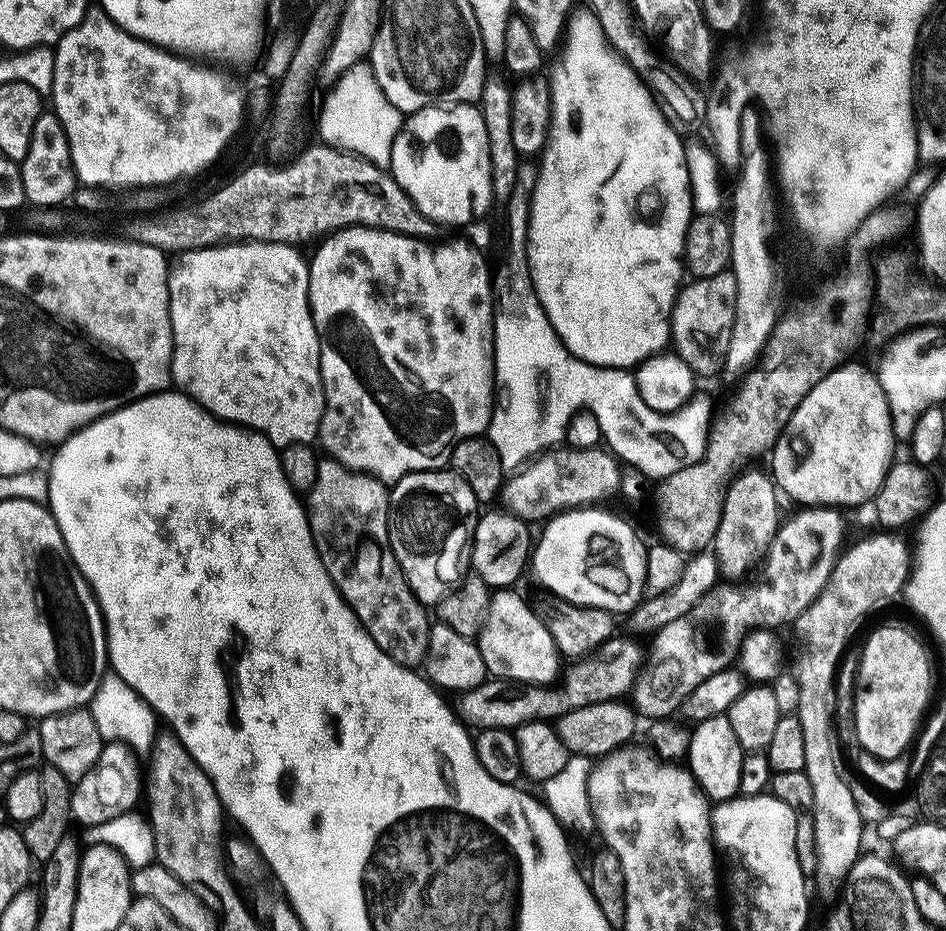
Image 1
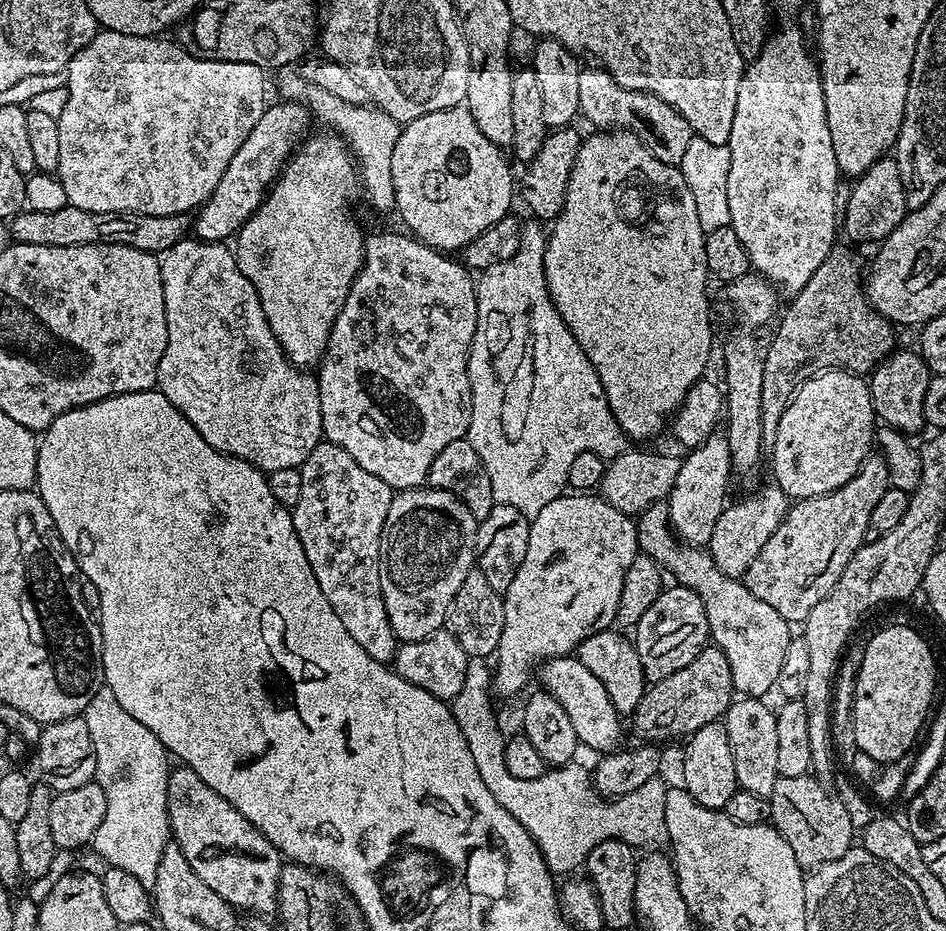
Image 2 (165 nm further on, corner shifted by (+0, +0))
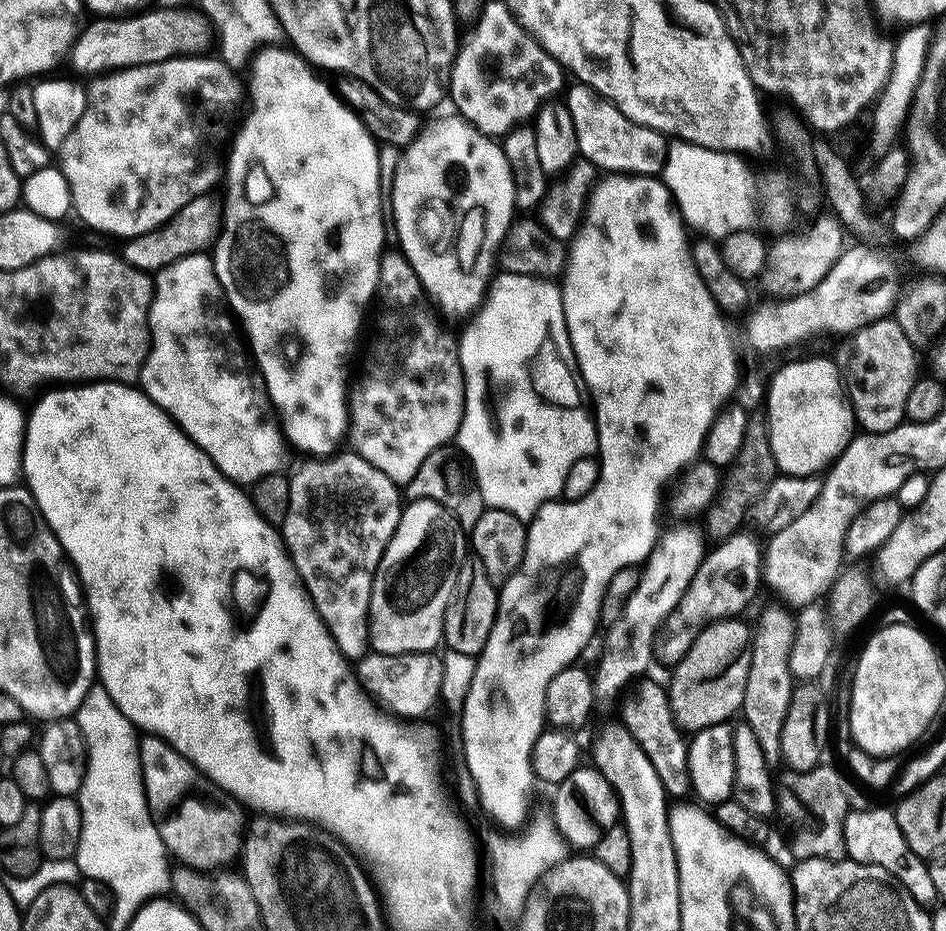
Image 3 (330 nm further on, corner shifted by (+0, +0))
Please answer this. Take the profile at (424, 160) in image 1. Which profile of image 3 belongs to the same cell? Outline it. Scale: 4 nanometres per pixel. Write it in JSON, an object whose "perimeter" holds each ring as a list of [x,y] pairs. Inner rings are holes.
{"perimeter":[[[451,115],[433,124],[425,123],[407,148],[399,153],[400,161],[392,172],[390,206],[394,210],[394,218],[391,223],[400,239],[399,251],[410,262],[414,274],[418,274],[429,301],[441,313],[467,317],[484,303],[494,276],[490,265],[476,263],[480,256],[488,256],[492,251],[495,253],[503,245],[517,206],[514,182],[503,147],[493,137],[482,135],[459,115]]]}

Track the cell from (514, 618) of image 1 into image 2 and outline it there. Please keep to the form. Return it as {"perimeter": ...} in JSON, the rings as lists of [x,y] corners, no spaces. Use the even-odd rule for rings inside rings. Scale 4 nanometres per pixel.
{"perimeter":[[[569,654],[545,659],[539,665],[538,676],[539,672],[539,687],[554,698],[558,698],[562,710],[566,710],[570,723],[574,725],[574,734],[585,749],[593,748],[596,754],[605,754],[612,752],[620,744],[618,742],[622,717],[616,711],[614,702],[610,702],[610,694],[606,694],[602,682],[598,682],[598,678],[594,678],[594,674],[590,674],[590,670],[582,666],[579,658]]]}

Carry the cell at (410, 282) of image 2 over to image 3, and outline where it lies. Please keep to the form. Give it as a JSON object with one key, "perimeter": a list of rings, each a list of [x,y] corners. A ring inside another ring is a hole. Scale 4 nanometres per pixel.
{"perimeter":[[[399,250],[385,251],[380,257],[378,304],[379,300],[381,316],[376,320],[376,328],[384,333],[373,342],[372,352],[376,356],[385,356],[388,360],[370,361],[368,373],[357,382],[353,392],[351,389],[351,447],[357,456],[366,458],[366,462],[382,470],[386,478],[390,478],[398,486],[406,486],[410,478],[418,474],[418,466],[426,462],[431,452],[455,441],[464,417],[464,371],[460,365],[457,337],[440,329],[440,324],[436,321],[437,313],[430,307],[418,274],[414,274],[410,262]]]}

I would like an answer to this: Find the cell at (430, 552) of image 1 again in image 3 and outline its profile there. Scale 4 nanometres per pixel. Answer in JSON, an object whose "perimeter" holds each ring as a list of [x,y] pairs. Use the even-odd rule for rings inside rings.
{"perimeter":[[[416,498],[408,503],[403,505],[398,526],[378,562],[370,594],[368,643],[371,651],[382,654],[430,652],[443,641],[446,606],[454,594],[460,563],[466,558],[466,532],[451,512],[433,500]]]}

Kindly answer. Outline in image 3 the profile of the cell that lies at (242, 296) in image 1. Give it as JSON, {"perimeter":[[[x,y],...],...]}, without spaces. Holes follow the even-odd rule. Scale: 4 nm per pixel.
{"perimeter":[[[211,255],[178,258],[178,262],[170,262],[170,266],[155,273],[148,315],[150,347],[138,384],[215,462],[225,478],[241,486],[251,486],[283,469],[286,437],[274,415],[264,381],[258,375],[249,349],[238,331],[237,321],[227,311],[220,312],[220,304],[222,308],[224,303],[224,291],[216,277]]]}

